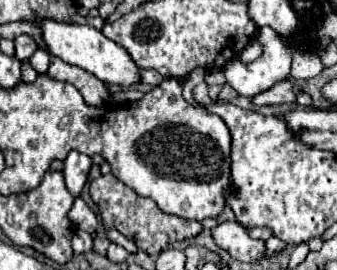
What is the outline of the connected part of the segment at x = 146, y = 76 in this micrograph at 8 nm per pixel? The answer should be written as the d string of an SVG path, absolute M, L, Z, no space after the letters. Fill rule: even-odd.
M140 70L140 82L148 84L148 86L160 86L162 84L162 76L158 76L158 72L154 70Z

